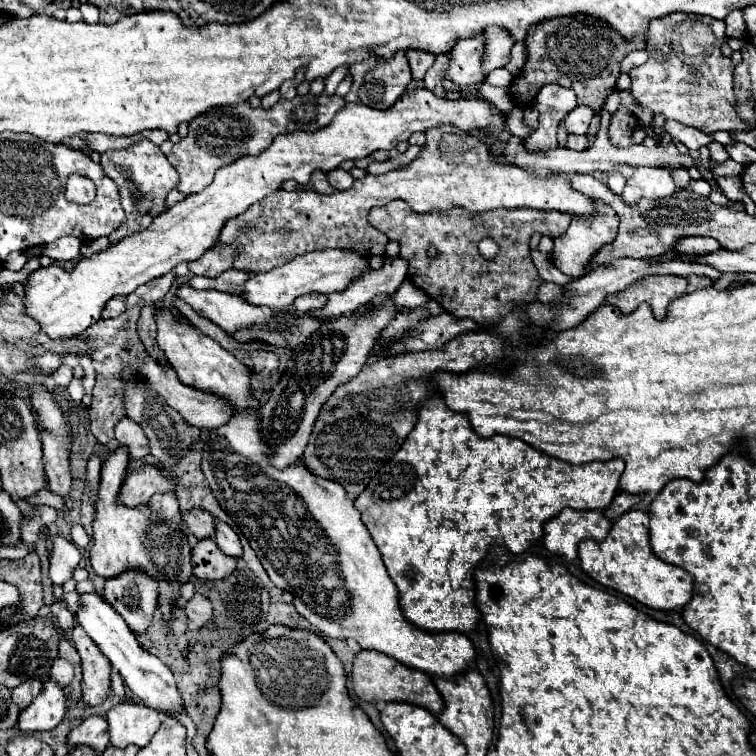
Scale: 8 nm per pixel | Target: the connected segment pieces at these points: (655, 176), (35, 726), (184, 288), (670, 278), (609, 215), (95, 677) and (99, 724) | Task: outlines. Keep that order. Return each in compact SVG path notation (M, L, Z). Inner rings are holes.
M640 167L626 181L622 197L626 203L636 203L636 199L642 199L642 197L648 197L648 199L668 197L672 195L672 191L676 191L676 185L666 169Z
M46 679L42 683L42 691L36 699L22 709L18 727L20 731L50 731L54 729L66 715L66 693L56 681Z
M182 283L176 295L184 303L188 303L198 315L210 319L226 333L236 333L238 329L248 325L264 325L272 319L272 313L276 313L270 307L250 305L246 299L236 295L228 295L212 289L196 291L188 283Z
M653 275L626 287L618 295L608 295L606 303L620 309L624 315L632 313L640 303L650 303L656 319L664 319L670 301L686 292L687 279L676 275Z
M598 201L596 203L596 215L594 217L580 217L580 219L572 219L570 227L564 231L564 235L556 237L554 239L554 251L552 251L552 263L566 275L570 277L582 277L584 273L590 271L590 261L592 257L608 243L612 243L616 239L616 233L618 233L618 225L620 225L620 219L616 215L616 211L606 205L604 201Z
M76 621L72 627L72 643L82 657L82 701L86 705L100 705L110 689L110 663L100 655L96 643L84 635L84 629Z
M90 715L90 717L86 717L82 721L82 725L78 725L76 729L70 731L68 743L72 747L74 745L88 745L96 753L102 753L110 745L106 717L102 717L102 715Z

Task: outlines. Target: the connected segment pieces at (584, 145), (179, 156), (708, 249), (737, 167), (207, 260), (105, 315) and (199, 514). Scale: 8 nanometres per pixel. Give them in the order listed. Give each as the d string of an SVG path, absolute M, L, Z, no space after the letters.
M568 135L566 143L564 143L566 149L572 149L572 151L586 151L588 149L588 137L580 137L580 135Z
M324 91L320 95L296 95L292 101L280 99L274 107L252 107L250 101L242 101L238 105L224 105L224 107L212 107L204 115L198 115L196 119L188 121L188 135L180 139L172 153L168 155L168 161L178 171L180 181L176 189L184 195L196 195L206 185L212 183L214 173L246 155L258 155L262 153L276 135L286 135L294 131L318 131L320 127L328 125L336 111L340 111L346 105L344 97L340 95L326 95Z
M682 237L676 241L676 251L682 255L706 255L721 248L716 239L708 237Z
M730 158L723 164L719 164L718 167L714 168L712 173L715 177L735 177L742 174L744 169L744 165L735 162Z
M216 243L212 249L208 249L202 259L198 259L196 263L190 263L190 271L194 275L204 275L204 277L216 277L220 273L224 273L226 269L232 267L234 257L238 249L234 245L224 245L224 243Z
M124 297L110 299L108 305L106 305L104 311L102 311L102 319L114 319L114 317L122 315L124 311L126 311L126 299L124 299Z
M190 509L188 513L182 515L182 521L186 525L186 531L192 533L196 539L212 537L212 527L214 527L214 517L208 511L202 509Z

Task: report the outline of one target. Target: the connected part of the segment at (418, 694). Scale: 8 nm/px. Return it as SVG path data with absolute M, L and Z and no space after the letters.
M362 649L360 653L356 653L354 657L354 669L352 669L352 685L354 685L354 693L370 703L376 701L398 701L398 703L410 703L410 705L418 705L428 709L430 713L440 713L442 711L442 697L438 693L438 689L434 687L430 675L426 675L420 669L412 669L412 667L404 667L400 661L378 653L378 651L366 651Z

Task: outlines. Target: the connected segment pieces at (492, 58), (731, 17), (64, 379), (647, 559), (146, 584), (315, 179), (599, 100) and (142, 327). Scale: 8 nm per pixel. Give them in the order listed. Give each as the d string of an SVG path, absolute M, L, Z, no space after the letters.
M488 27L484 31L484 37L486 37L486 51L484 51L484 71L490 73L498 67L504 67L508 61L510 61L510 49L514 45L510 33L502 27Z
M742 10L731 11L724 19L724 22L726 37L740 40L746 38L746 25L744 23Z
M60 365L54 373L52 373L52 379L56 385L60 387L68 387L68 383L72 381L72 369L68 365Z
M628 511L618 521L612 523L610 535L602 541L584 541L578 547L580 567L582 571L592 577L596 583L628 595L638 603L656 609L656 611L672 611L682 609L694 591L694 579L688 571L668 565L654 555L648 541L648 515L644 511Z
M126 569L118 577L108 579L114 581L114 597L116 597L116 611L124 617L128 627L134 633L146 631L146 627L152 623L152 615L158 607L158 583L142 569Z
M314 171L314 173L312 173L308 187L310 187L312 191L320 193L320 195L332 195L332 193L334 193L334 189L330 187L330 183L326 181L326 173L322 173L322 171Z
M572 15L560 19L546 19L528 29L526 49L528 61L524 71L510 85L518 103L532 105L536 93L546 83L558 83L562 87L574 89L578 97L578 105L588 105L598 113L606 101L606 97L614 91L616 79L620 75L620 61L634 49L644 49L646 39L636 35L634 39L624 39L618 31L614 31L608 23L600 23L600 19L592 19L586 15Z
M154 303L142 307L140 319L138 319L138 335L140 335L142 343L144 343L144 347L148 347L148 353L152 357L158 357L160 363L168 367L168 361L164 359L164 353L158 349L158 343L156 343L156 317L154 317L154 309L156 309Z

